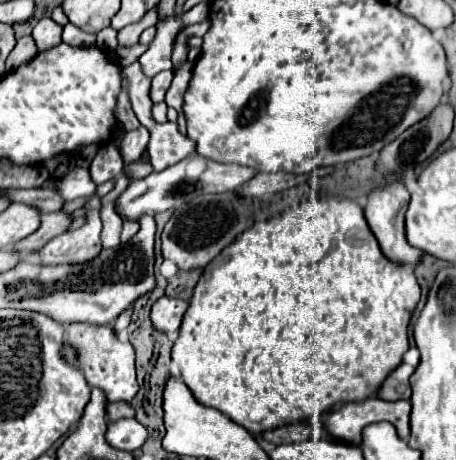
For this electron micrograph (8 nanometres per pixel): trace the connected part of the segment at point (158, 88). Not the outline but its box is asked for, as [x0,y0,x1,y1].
[151,70,173,102]

